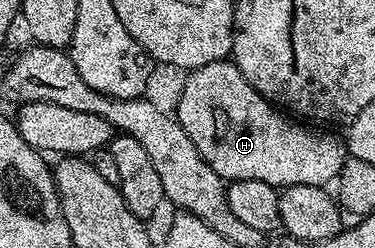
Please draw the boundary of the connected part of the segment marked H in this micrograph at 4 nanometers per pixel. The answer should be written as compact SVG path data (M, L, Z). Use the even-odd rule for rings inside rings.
M233 60L208 63L199 69L189 70L183 83L183 93L180 95L176 110L178 121L184 127L188 139L200 151L200 155L223 175L264 175L264 179L275 187L287 185L320 185L329 186L337 178L342 164L346 162L348 150L341 140L333 137L333 132L313 133L305 129L297 120L291 119L285 112L271 105L265 97L251 87L248 79L240 75Z

